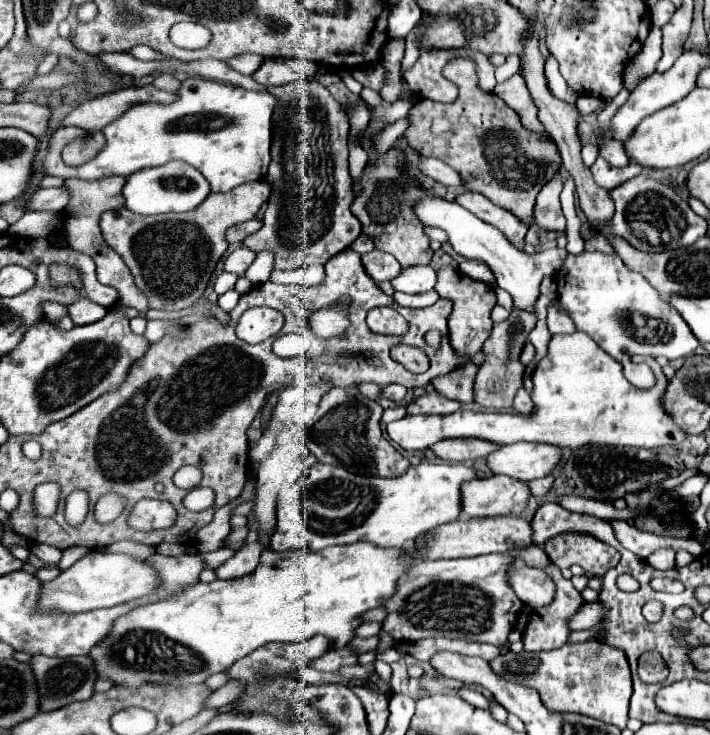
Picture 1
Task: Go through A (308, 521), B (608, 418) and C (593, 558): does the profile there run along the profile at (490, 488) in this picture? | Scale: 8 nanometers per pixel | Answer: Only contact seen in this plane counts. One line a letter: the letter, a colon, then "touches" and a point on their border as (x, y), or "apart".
A: touches (461, 494)
B: apart
C: apart

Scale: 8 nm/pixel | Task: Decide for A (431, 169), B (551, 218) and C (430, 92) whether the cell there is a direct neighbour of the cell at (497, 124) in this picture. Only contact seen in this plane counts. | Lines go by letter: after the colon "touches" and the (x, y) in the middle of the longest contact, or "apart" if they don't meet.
A: touches (447, 165)
B: touches (539, 192)
C: touches (449, 81)

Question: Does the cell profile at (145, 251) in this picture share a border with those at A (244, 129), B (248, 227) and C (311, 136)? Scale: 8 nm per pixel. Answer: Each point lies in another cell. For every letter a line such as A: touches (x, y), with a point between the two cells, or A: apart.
A: touches (237, 185)
B: touches (232, 225)
C: touches (269, 187)

